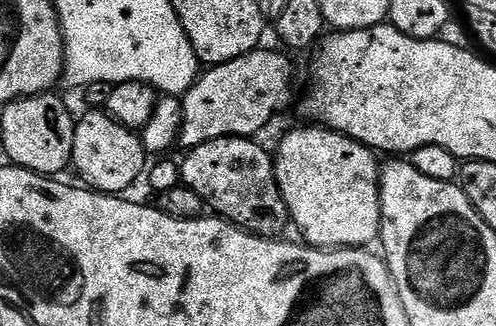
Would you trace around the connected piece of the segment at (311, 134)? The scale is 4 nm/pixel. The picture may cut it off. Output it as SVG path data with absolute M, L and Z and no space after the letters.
M303 125L307 127L299 127L296 131L291 131L279 143L279 148L274 148L273 158L275 161L275 176L277 177L277 185L281 189L281 197L287 206L287 213L290 222L295 223L295 227L300 231L302 242L320 249L334 249L337 247L361 247L366 248L371 242L378 240L381 235L381 224L383 214L381 213L381 205L379 204L379 173L381 163L376 152L371 148L361 145L357 141L353 141L348 135L342 135L339 131L332 131L329 127L322 125Z

